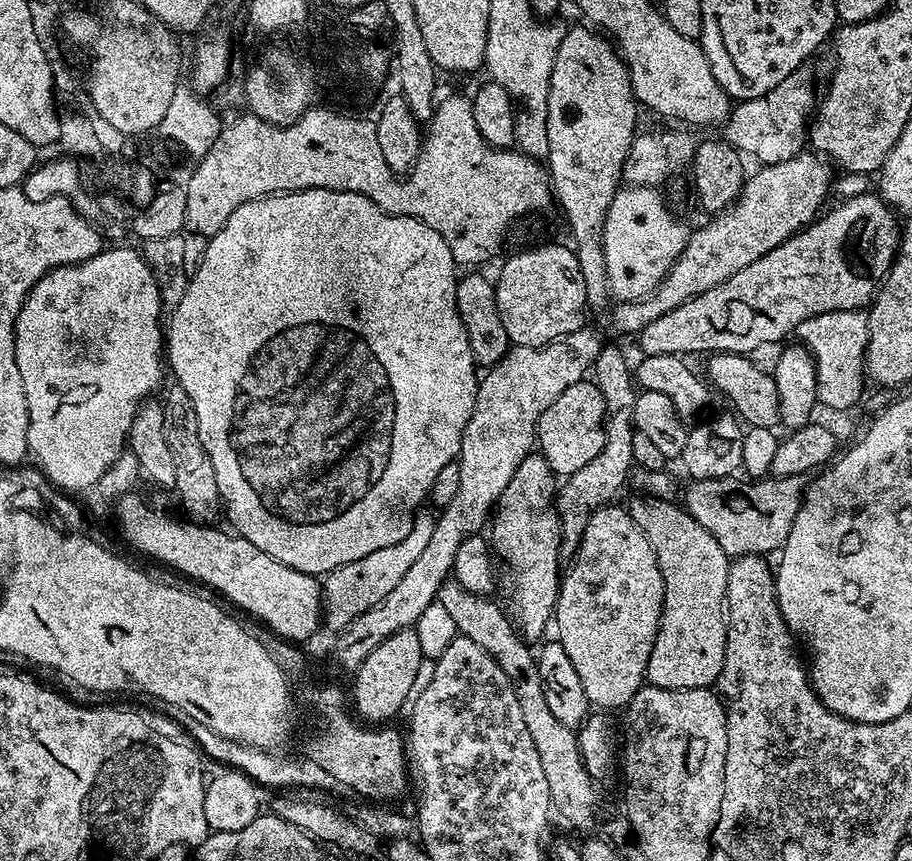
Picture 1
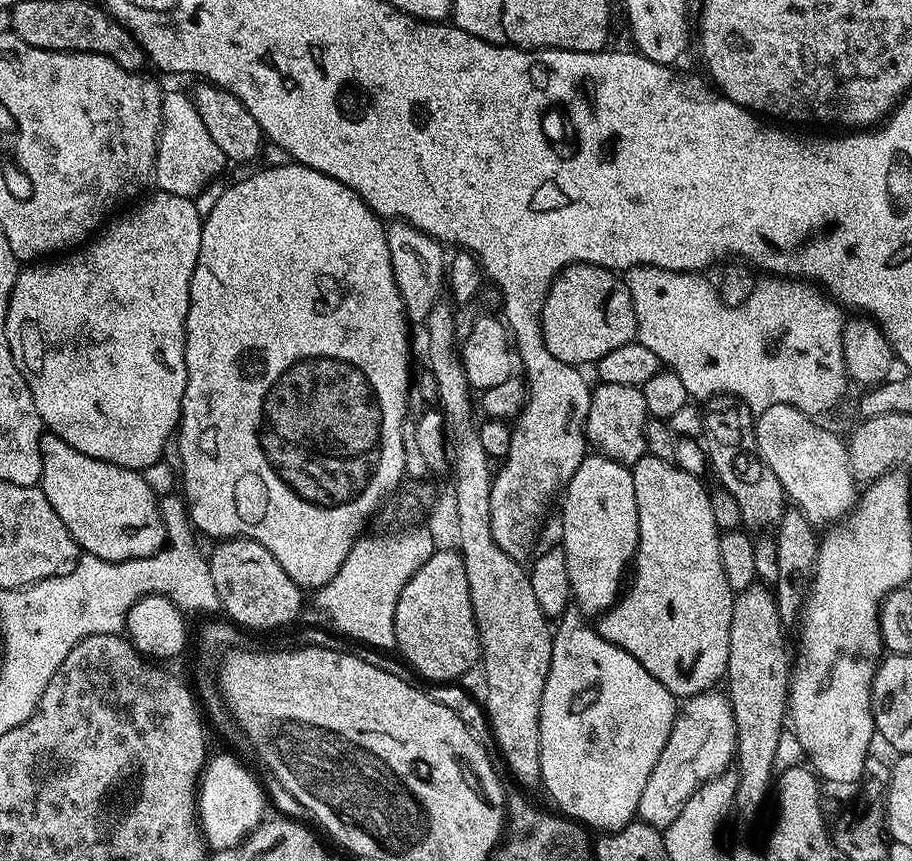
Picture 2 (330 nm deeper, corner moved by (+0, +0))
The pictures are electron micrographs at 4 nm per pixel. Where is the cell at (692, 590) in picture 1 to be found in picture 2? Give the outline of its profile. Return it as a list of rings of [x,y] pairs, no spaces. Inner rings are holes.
[[[646,454],[631,465],[631,470],[634,502],[638,506],[636,559],[630,572],[630,583],[623,589],[620,599],[595,621],[594,627],[606,642],[626,650],[626,654],[642,662],[642,666],[646,666],[672,696],[697,696],[715,689],[719,685],[716,683],[725,679],[730,654],[734,593],[722,570],[722,554],[718,554],[721,529],[714,522],[712,497],[709,489],[704,489],[705,481],[701,477],[691,476],[667,460]]]

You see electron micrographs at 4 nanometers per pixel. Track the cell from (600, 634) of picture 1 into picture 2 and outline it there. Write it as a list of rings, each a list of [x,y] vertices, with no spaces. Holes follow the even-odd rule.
[[[585,455],[562,489],[563,500],[560,536],[564,539],[562,551],[572,598],[585,617],[596,618],[620,599],[626,573],[636,559],[638,506],[634,502],[631,467],[611,460],[609,456]]]

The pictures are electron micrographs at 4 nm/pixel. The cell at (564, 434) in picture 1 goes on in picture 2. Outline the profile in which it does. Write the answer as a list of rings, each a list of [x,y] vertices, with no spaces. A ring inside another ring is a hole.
[[[597,383],[592,388],[590,414],[586,414],[584,435],[587,443],[592,444],[601,456],[609,456],[620,464],[636,464],[646,455],[644,447],[644,427],[649,420],[646,398],[641,389],[634,386],[614,386]]]

